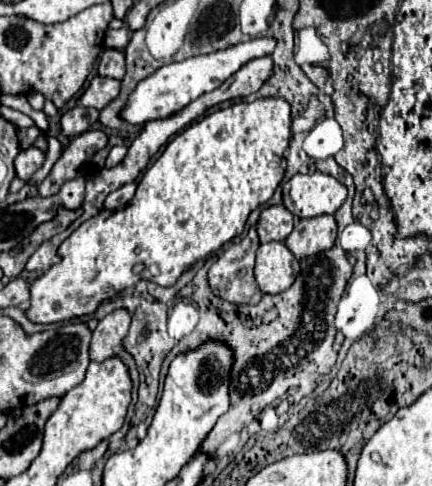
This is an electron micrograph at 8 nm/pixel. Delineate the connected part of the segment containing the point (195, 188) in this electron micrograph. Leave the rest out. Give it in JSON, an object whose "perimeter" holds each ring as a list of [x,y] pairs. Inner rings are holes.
{"perimeter":[[[279,97],[255,99],[253,103],[233,103],[227,109],[219,109],[201,121],[191,123],[167,143],[163,155],[145,171],[135,197],[123,211],[103,211],[101,215],[91,217],[61,243],[61,261],[31,283],[31,307],[27,309],[27,317],[35,323],[57,323],[95,313],[99,303],[127,287],[133,287],[139,279],[153,281],[163,287],[175,285],[189,265],[241,235],[249,213],[271,199],[285,175],[283,153],[289,143],[291,105]],[[137,263],[145,265],[141,275],[133,273],[133,265]]]}

